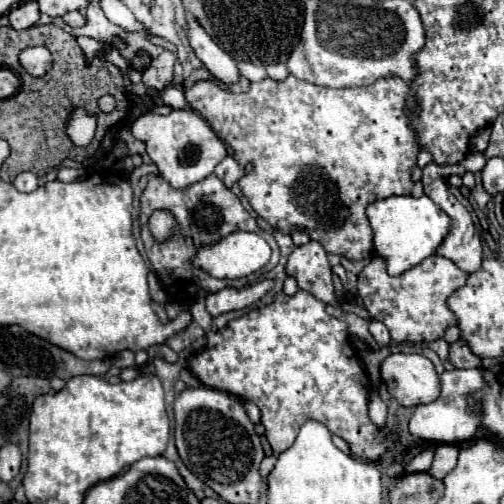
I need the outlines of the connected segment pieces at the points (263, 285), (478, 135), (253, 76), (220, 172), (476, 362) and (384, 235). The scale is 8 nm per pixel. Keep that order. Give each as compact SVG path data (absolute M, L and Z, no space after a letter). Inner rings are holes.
M261 280L253 286L247 288L223 288L219 292L211 292L211 296L207 296L207 312L215 318L223 312L231 312L231 310L241 310L245 306L251 306L253 302L257 302L269 288L273 286L273 280Z
M483 128L483 132L475 132L475 136L471 136L471 150L473 152L483 152L487 148L489 134L491 134L489 128Z
M237 62L237 66L239 66L239 72L241 72L247 80L251 80L251 82L263 80L263 78L267 76L267 72L265 72L263 66L255 66L255 64L251 64L251 62Z
M233 156L223 158L223 160L215 166L215 176L217 176L227 188L231 188L243 174L245 174L245 170L235 162Z
M457 340L455 344L451 344L449 360L453 362L455 368L479 368L481 366L481 358L471 352L465 340Z
M389 196L383 200L377 200L367 206L367 218L373 228L373 240L375 240L375 252L387 260L387 272L391 276L399 276L405 270L417 266L427 256L435 254L439 244L445 240L445 236L451 230L451 218L429 198L413 198L407 196Z

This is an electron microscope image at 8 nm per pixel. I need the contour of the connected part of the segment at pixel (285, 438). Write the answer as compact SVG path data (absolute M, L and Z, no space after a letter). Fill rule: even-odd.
M297 290L295 296L279 292L269 306L247 312L241 318L231 320L225 328L207 334L207 344L199 354L189 358L189 370L201 378L209 388L233 392L241 400L251 400L261 410L261 422L267 430L267 440L275 454L287 450L307 420L325 424L333 434L341 436L355 458L377 462L397 442L385 442L379 426L375 426L367 414L369 390L365 384L365 372L347 342L347 328L337 318L325 312L325 304L305 290Z

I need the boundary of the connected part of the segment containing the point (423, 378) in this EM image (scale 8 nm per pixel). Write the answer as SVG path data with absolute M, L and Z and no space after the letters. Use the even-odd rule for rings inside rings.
M389 354L381 364L381 378L401 406L427 404L439 396L439 376L421 354Z

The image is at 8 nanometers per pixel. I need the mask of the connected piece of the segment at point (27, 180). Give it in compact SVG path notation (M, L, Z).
M21 172L21 174L13 180L13 184L15 184L15 188L17 188L19 192L33 192L33 190L39 186L37 176L31 174L31 172Z

